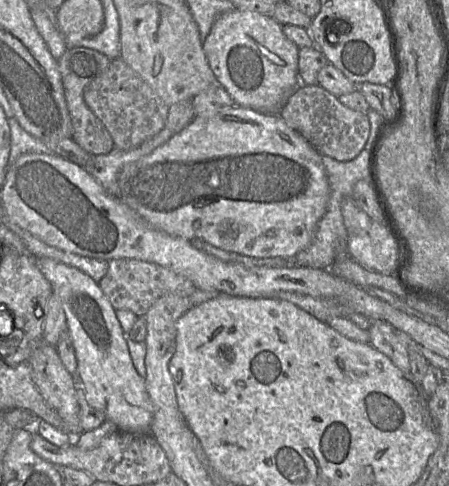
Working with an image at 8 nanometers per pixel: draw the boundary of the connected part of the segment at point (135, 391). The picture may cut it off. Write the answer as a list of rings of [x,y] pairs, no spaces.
[[[39,257],[37,258],[37,264],[41,272],[45,276],[45,278],[50,282],[52,286],[53,294],[56,294],[60,298],[60,301],[62,303],[62,307],[66,315],[66,325],[67,325],[66,329],[70,334],[72,344],[76,354],[77,382],[78,382],[78,385],[80,385],[85,391],[85,396],[89,405],[91,405],[96,410],[103,412],[105,414],[105,420],[109,420],[112,423],[114,423],[117,426],[118,430],[120,431],[133,433],[133,434],[150,433],[151,423],[153,420],[153,404],[146,390],[145,378],[138,374],[137,370],[133,365],[133,362],[129,353],[127,341],[126,341],[126,334],[124,333],[120,325],[120,322],[116,317],[116,310],[114,309],[109,299],[105,296],[105,294],[99,287],[99,284],[95,282],[90,276],[80,271],[79,269],[66,265],[62,262],[56,261],[51,258]]]

